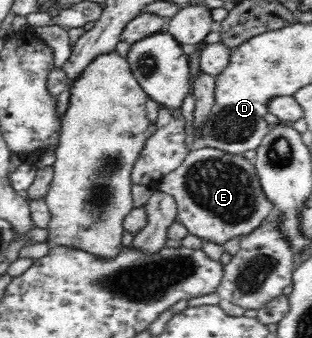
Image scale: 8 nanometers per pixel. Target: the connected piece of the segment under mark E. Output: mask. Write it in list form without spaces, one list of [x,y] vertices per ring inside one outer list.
[[[207,146],[190,150],[185,160],[169,174],[164,175],[157,182],[154,189],[169,194],[175,199],[177,205],[177,218],[187,227],[190,234],[205,238],[208,242],[225,244],[233,236],[248,235],[269,216],[274,203],[263,193],[262,186],[253,162],[242,154],[231,154],[224,150],[217,150]]]

